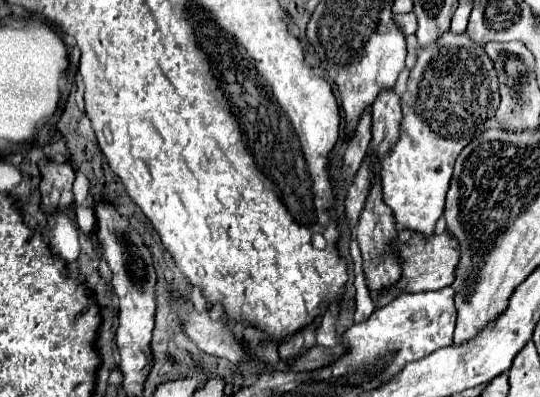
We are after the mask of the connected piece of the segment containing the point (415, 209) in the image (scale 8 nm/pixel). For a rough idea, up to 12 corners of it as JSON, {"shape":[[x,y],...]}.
{"shape":[[448,31],[418,53],[382,161],[396,225],[426,237],[454,161],[498,107],[492,61]]}

